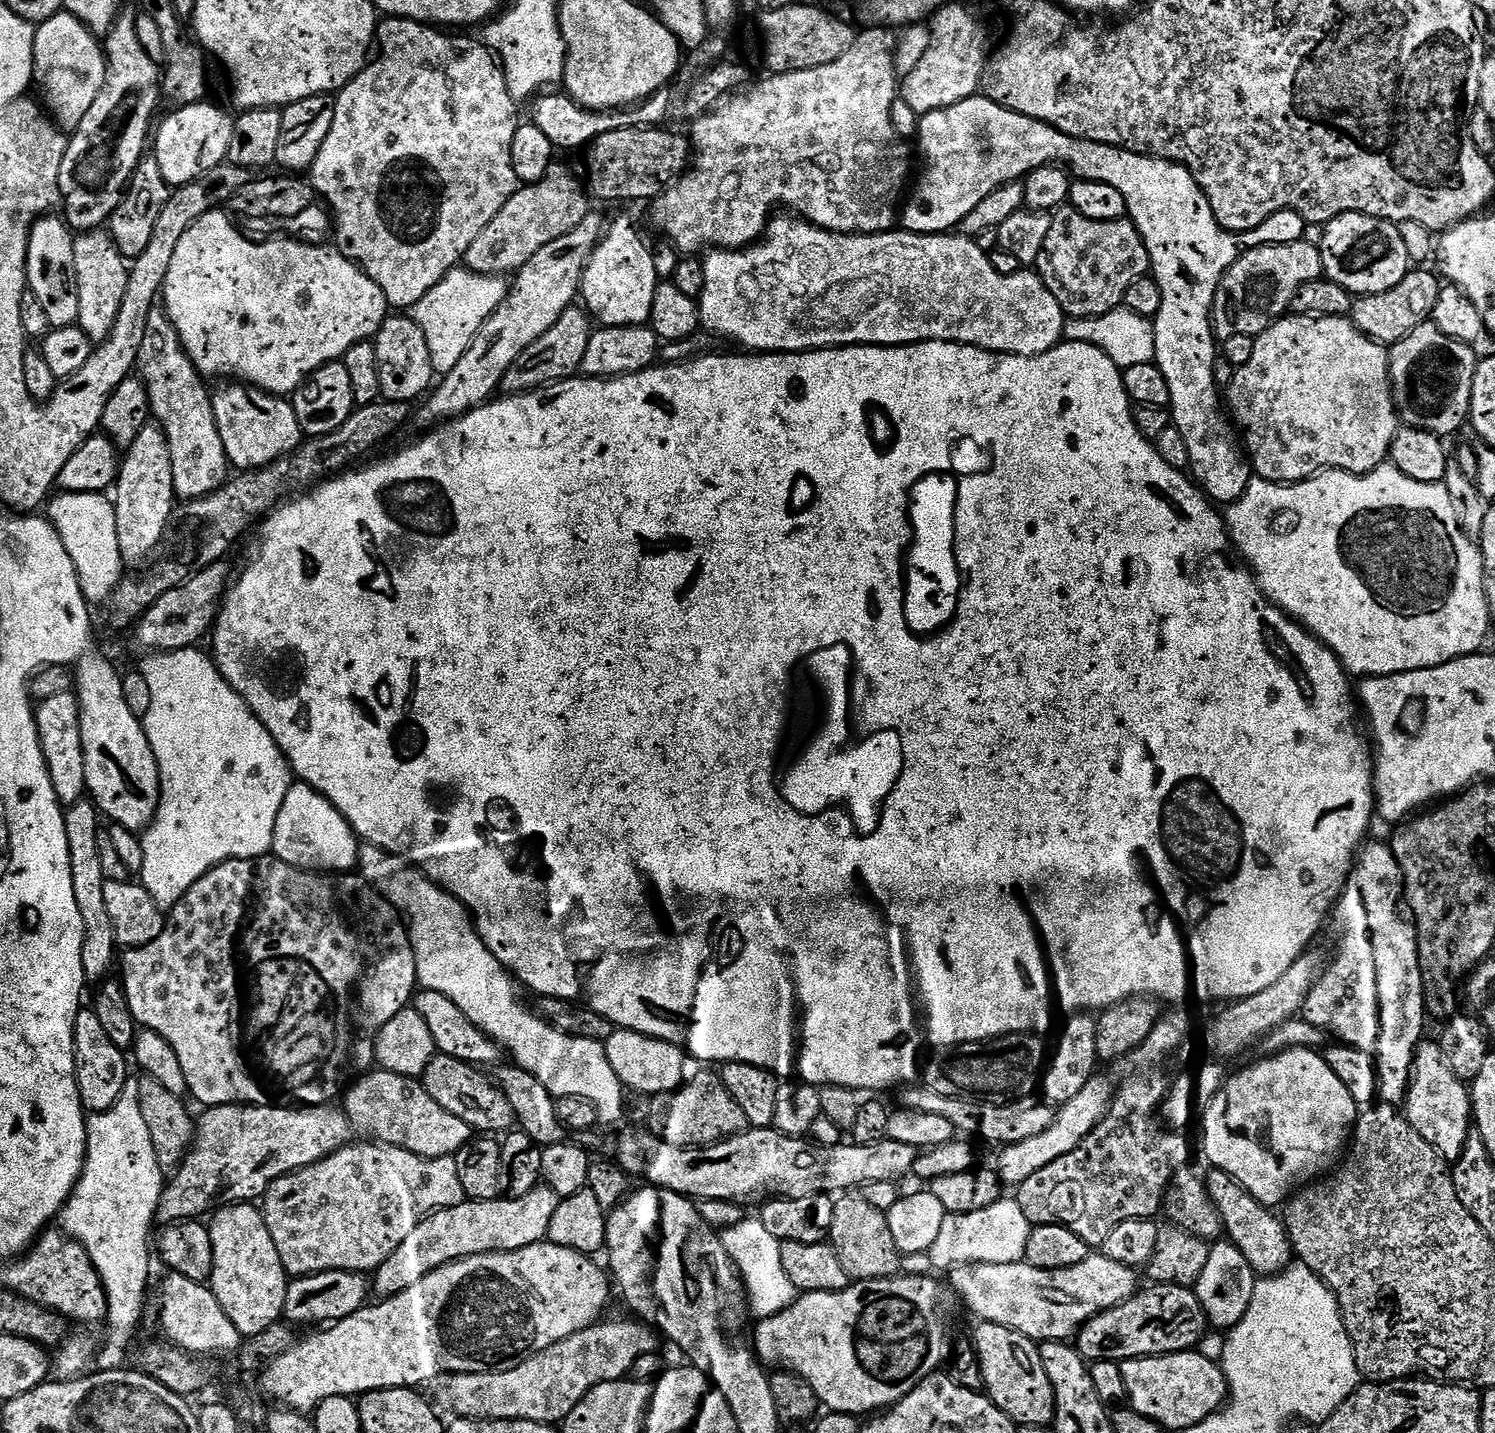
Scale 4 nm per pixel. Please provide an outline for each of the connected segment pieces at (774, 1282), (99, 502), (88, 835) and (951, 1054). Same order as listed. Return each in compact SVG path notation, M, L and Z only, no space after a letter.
M705 1200L699 1205L699 1209L700 1215L708 1224L719 1226L721 1229L728 1228L722 1232L724 1249L728 1251L728 1257L736 1265L737 1273L744 1282L751 1315L763 1318L789 1308L798 1293L794 1282L790 1282L786 1270L782 1267L780 1241L774 1238L774 1234L768 1233L766 1226L762 1226L758 1218L740 1220L745 1209L731 1200Z
M60 492L51 497L46 516L58 530L62 546L66 546L66 554L70 554L74 562L84 599L92 606L103 600L104 603L111 601L112 593L116 591L126 572L124 559L118 550L115 503L104 494Z
M85 798L77 804L67 805L64 813L66 842L70 842L70 870L74 874L74 898L82 914L84 941L82 942L82 970L89 981L104 982L109 979L112 963L117 963L118 945L114 934L114 922L106 911L106 879L100 857L100 820L102 813L91 799Z
M1013 1034L995 1036L993 1040L979 1040L969 1044L951 1044L949 1048L936 1048L928 1065L922 1068L923 1087L947 1096L964 1096L967 1100L981 1102L1007 1102L1033 1095L1041 1087L1042 1073L1046 1067L1046 1048L1039 1035Z

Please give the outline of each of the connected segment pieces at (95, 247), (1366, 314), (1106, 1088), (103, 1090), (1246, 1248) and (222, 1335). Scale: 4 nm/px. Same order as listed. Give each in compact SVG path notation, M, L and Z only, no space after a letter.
M107 231L79 233L74 239L74 270L78 274L78 318L76 324L91 338L93 345L100 344L114 330L118 312L122 310L122 296L126 294L129 261L120 253Z
M1410 270L1398 286L1380 294L1370 294L1359 297L1353 303L1350 319L1355 322L1360 330L1370 339L1378 343L1391 346L1397 344L1414 326L1429 323L1434 306L1438 306L1438 294L1442 287L1442 280L1435 271Z
M1103 1074L1092 1076L1077 1097L1057 1109L1050 1130L1044 1130L1035 1138L1026 1138L1026 1142L1009 1144L1001 1151L1004 1152L1000 1156L1000 1164L998 1163L1001 1181L1005 1185L1019 1186L1022 1182L1026 1182L1026 1178L1030 1178L1030 1174L1042 1170L1042 1166L1050 1166L1050 1162L1058 1162L1058 1158L1076 1149L1108 1113L1113 1095L1113 1081L1111 1084Z
M81 1007L78 1018L74 1022L74 1046L76 1047L78 1094L85 1113L110 1110L110 1106L114 1106L114 1102L118 1102L118 1098L130 1078L130 1072L128 1072L130 1060L126 1052L119 1049L113 1039L106 1034L95 1007Z
M1219 1170L1209 1173L1206 1176L1208 1193L1214 1206L1218 1206L1227 1239L1234 1246L1238 1246L1238 1250L1242 1250L1246 1262L1250 1262L1257 1277L1275 1276L1285 1266L1293 1263L1292 1241L1288 1238L1283 1219L1279 1215L1275 1216L1272 1213L1275 1211L1269 1205L1258 1202L1258 1198L1251 1196L1230 1174Z
M174 1271L167 1273L160 1288L160 1324L169 1341L183 1352L201 1358L217 1358L223 1352L235 1353L242 1343L240 1332L218 1306L218 1298L208 1284L199 1284Z

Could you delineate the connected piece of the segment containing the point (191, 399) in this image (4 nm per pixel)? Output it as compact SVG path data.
M163 307L153 308L146 324L138 372L148 391L151 415L168 438L177 497L181 501L200 500L223 488L230 479L230 465L214 416L212 392L204 385L205 377L189 358L178 330Z

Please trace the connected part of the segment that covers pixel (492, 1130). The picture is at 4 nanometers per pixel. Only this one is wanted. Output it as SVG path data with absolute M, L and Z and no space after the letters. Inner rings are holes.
M436 1055L426 1066L422 1083L426 1094L442 1106L442 1110L450 1110L450 1114L462 1118L473 1130L480 1134L507 1134L513 1131L517 1123L514 1106L510 1106L510 1098L500 1089L499 1084L487 1071L475 1064L467 1064L458 1058ZM500 1132L500 1133L496 1133Z

